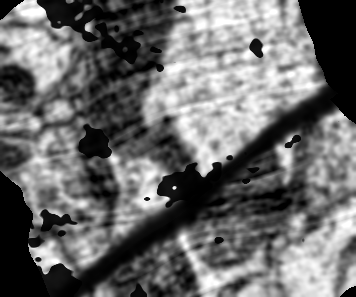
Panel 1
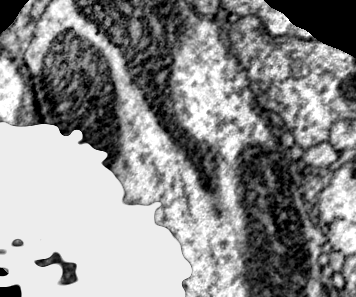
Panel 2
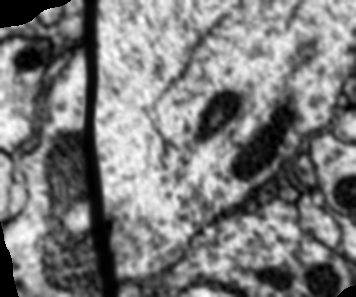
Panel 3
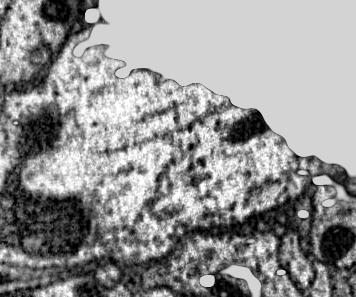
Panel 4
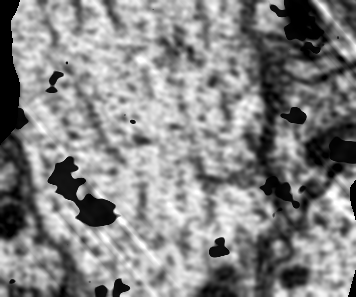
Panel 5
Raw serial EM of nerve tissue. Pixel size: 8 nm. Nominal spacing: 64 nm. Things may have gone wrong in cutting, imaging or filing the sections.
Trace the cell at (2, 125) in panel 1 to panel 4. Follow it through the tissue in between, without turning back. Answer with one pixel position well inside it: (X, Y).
(292, 259)

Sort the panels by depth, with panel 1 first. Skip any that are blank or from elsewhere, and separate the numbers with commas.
1, 2, 3, 4, 5

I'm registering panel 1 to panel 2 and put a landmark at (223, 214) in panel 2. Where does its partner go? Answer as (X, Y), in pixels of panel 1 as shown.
(165, 81)

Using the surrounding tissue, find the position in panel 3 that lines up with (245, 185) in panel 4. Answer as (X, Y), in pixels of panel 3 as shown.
(235, 164)

